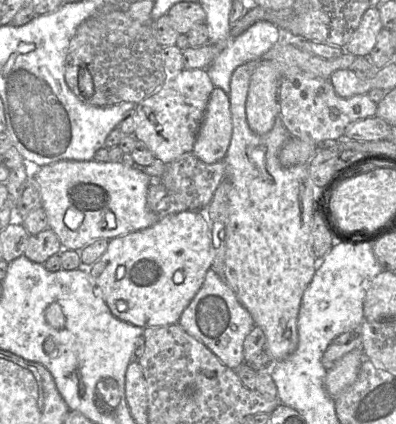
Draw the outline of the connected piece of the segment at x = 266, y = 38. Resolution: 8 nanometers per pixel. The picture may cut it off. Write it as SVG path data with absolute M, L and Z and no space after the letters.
M258 21L238 36L230 38L206 68L214 87L229 94L233 71L240 65L261 58L283 37L281 30L268 21Z

